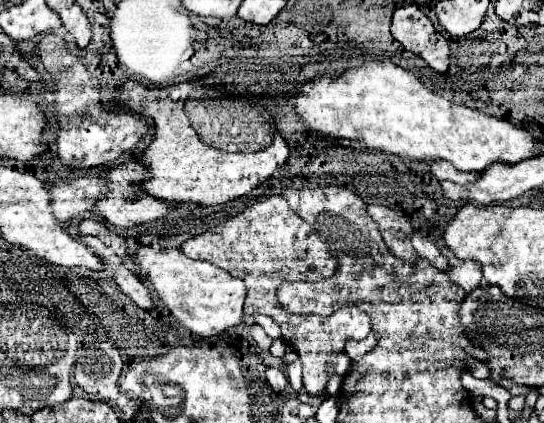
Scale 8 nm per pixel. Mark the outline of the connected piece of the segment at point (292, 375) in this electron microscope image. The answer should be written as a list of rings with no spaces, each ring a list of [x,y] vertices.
[[[295,360],[295,362],[291,362],[291,364],[287,366],[285,374],[287,374],[287,380],[289,380],[291,388],[298,393],[299,390],[301,390],[301,360]]]

